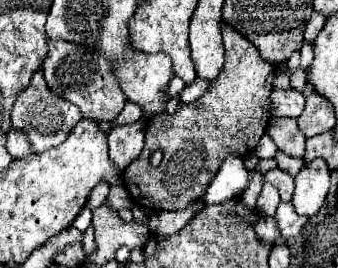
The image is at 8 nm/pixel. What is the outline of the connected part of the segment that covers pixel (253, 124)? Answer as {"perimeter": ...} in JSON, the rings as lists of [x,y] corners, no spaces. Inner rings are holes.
{"perimeter":[[[223,25],[223,43],[225,65],[219,77],[211,81],[209,91],[195,103],[179,105],[171,117],[151,117],[145,129],[145,147],[141,155],[121,175],[133,201],[143,209],[157,213],[189,207],[207,191],[229,155],[251,155],[261,135],[267,131],[271,119],[269,93],[273,91],[275,67],[261,59],[255,45],[227,25]],[[155,151],[163,153],[163,161],[157,167],[149,161]]]}

